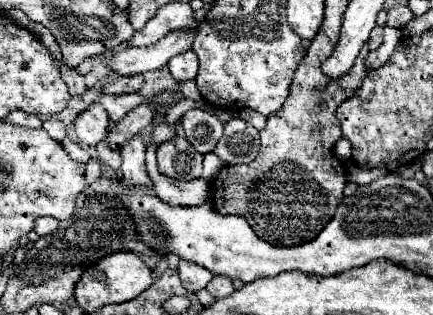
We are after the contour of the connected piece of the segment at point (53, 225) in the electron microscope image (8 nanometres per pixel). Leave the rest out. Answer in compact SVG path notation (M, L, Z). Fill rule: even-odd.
M44 216L44 218L38 218L38 220L36 220L34 232L40 234L40 236L46 236L46 234L54 232L56 228L58 228L58 220L52 218L52 216Z

